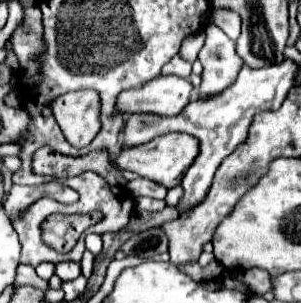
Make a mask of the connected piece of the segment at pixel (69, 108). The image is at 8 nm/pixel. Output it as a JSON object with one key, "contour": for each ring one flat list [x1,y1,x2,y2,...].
{"contour":[[95,90,64,93,56,97,50,107,64,137,74,147,86,147,100,131,100,98]]}

